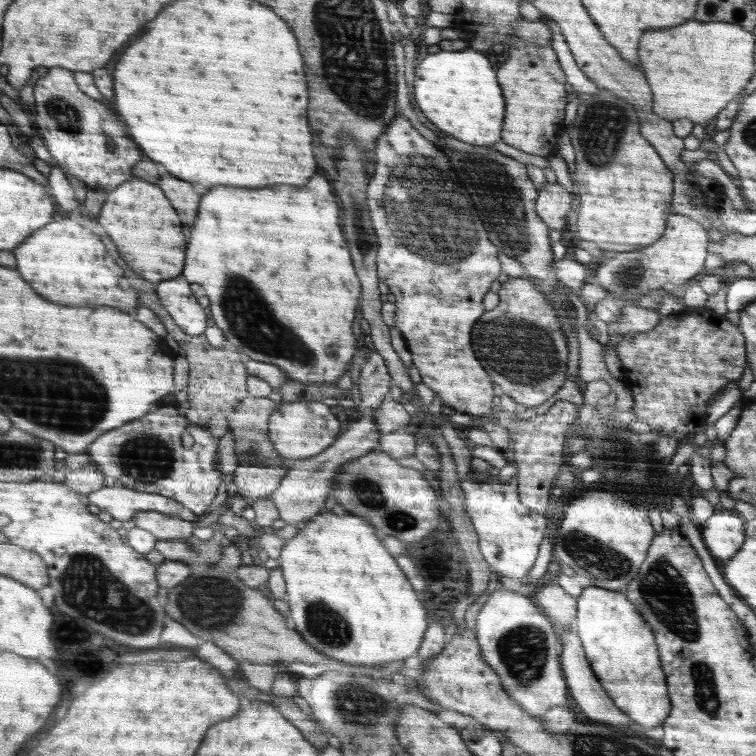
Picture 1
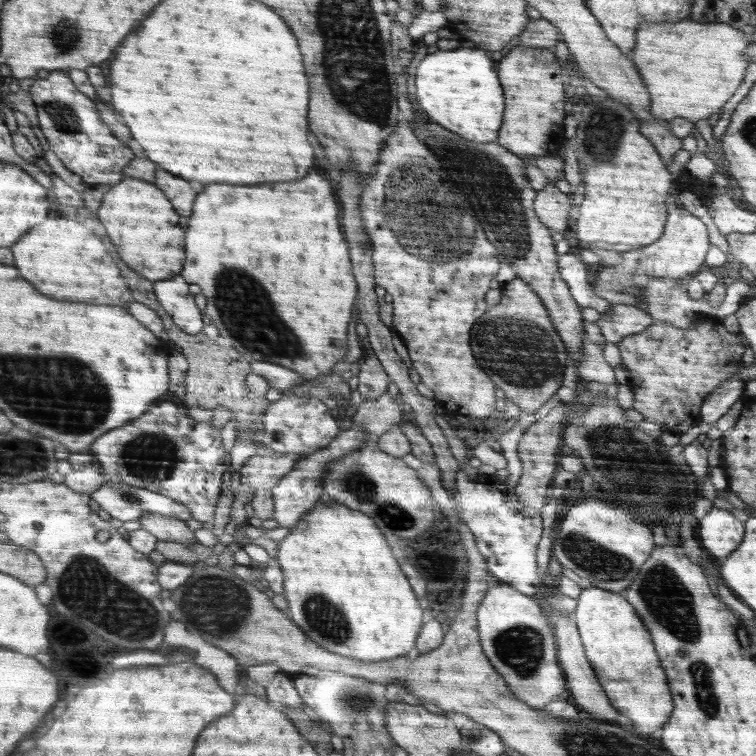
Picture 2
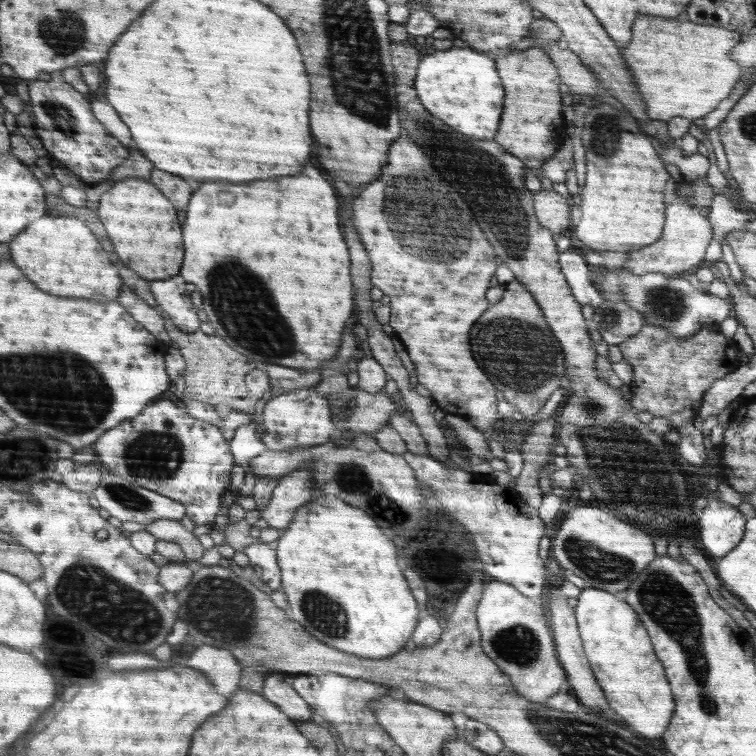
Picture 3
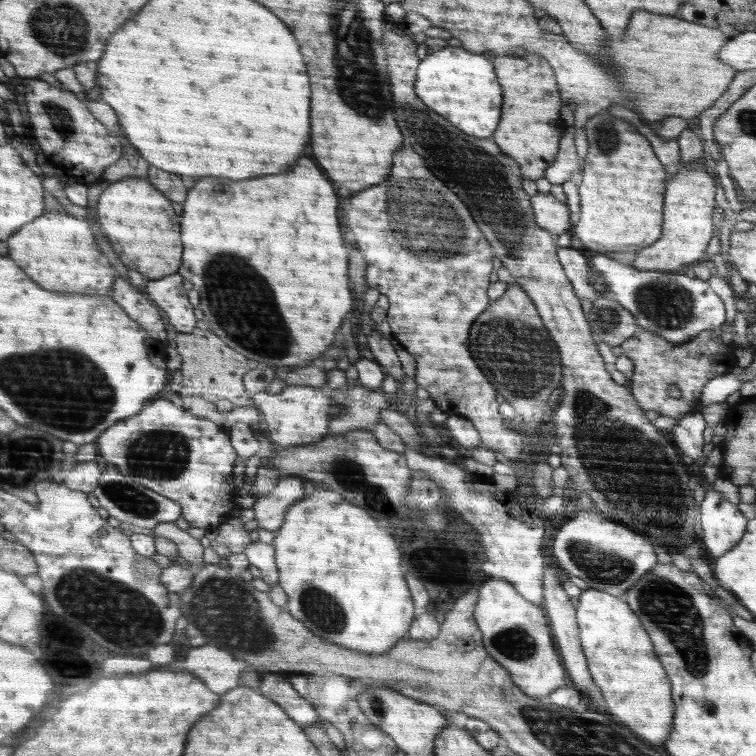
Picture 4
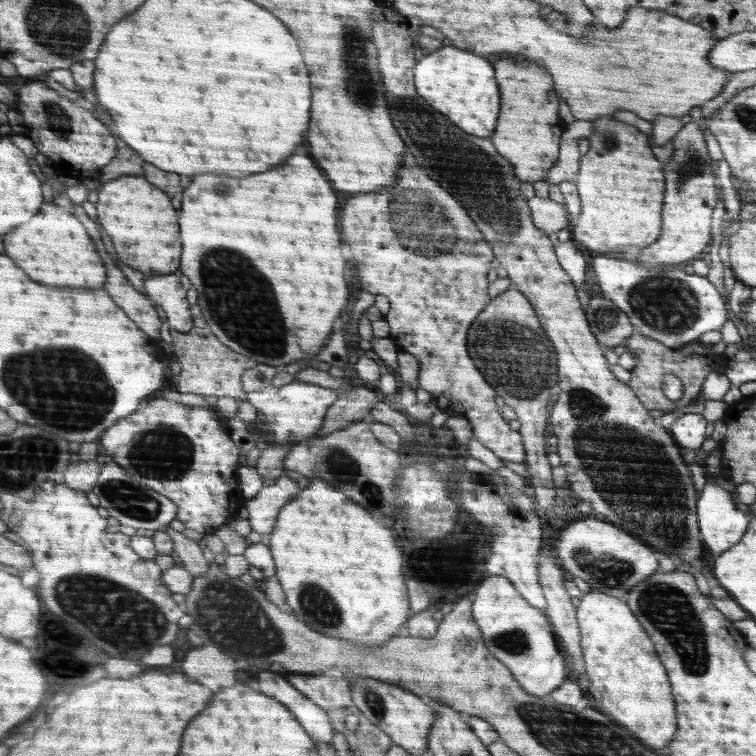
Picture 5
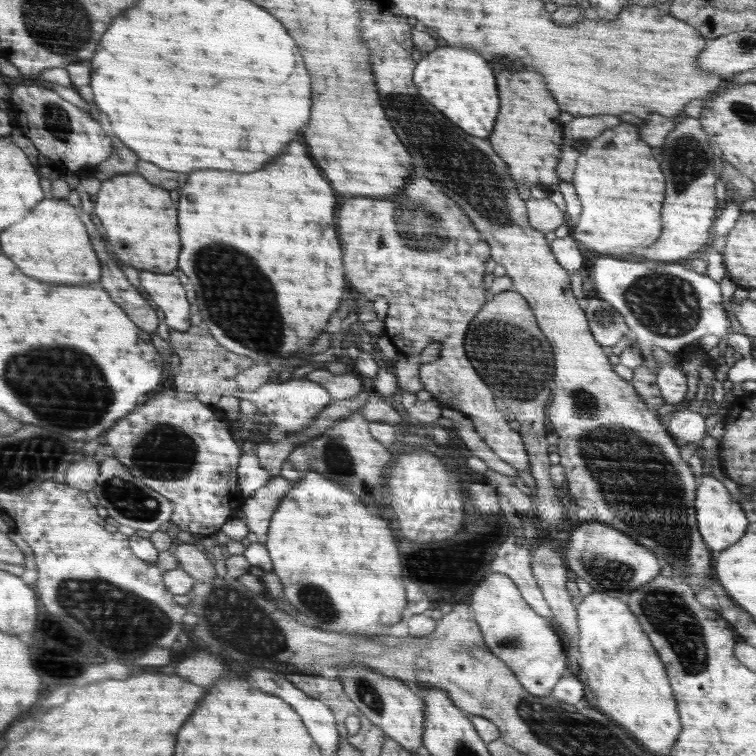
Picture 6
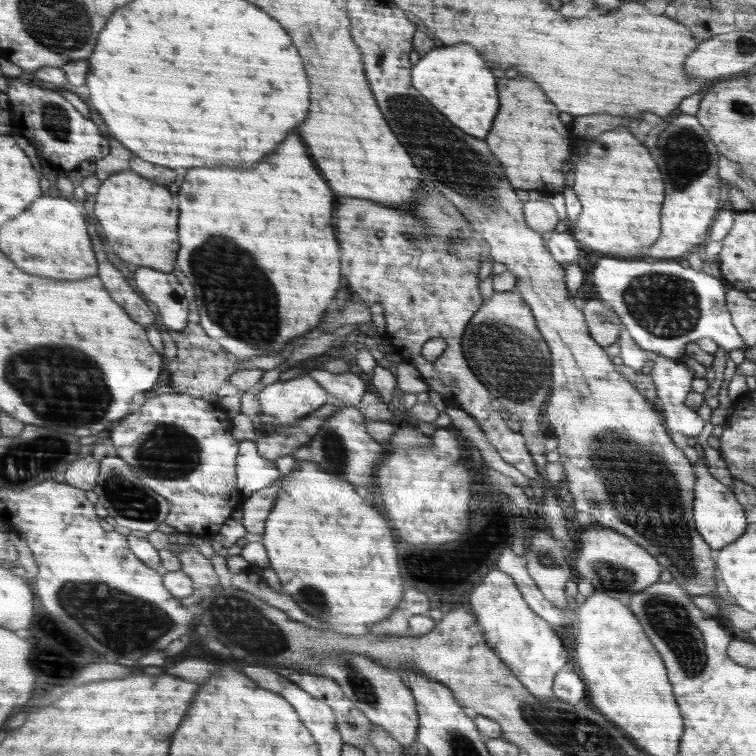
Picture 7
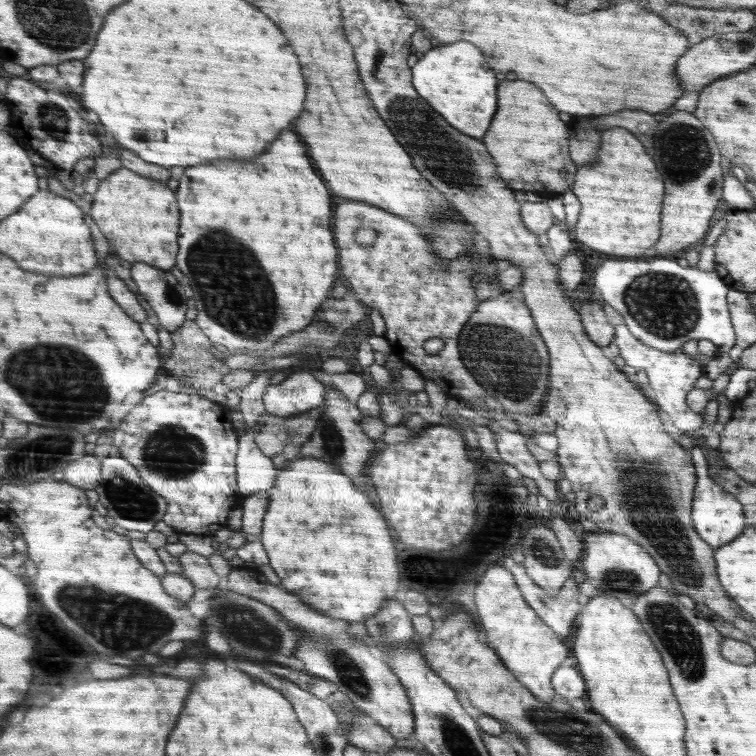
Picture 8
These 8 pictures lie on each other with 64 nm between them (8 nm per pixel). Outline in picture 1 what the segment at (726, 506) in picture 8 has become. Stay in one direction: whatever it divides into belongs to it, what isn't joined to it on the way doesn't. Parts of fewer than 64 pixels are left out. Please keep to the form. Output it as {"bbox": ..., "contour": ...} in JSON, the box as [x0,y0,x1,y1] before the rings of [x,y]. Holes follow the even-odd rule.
{"bbox":[700,509,746,558],"contour":[[[718,509],[704,525],[700,526],[706,548],[712,556],[732,558],[739,552],[746,534],[744,522],[734,512],[720,512]]]}

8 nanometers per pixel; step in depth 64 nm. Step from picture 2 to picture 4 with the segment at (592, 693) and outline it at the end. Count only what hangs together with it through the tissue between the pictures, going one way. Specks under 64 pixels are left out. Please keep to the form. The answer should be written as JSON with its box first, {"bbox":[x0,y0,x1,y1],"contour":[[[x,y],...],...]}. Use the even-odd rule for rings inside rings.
{"bbox":[544,566,594,696],"contour":[[[547,566],[544,571],[544,594],[546,602],[544,610],[547,611],[548,618],[551,619],[552,631],[555,632],[556,642],[560,644],[560,655],[563,656],[567,669],[570,671],[572,684],[576,686],[582,696],[588,696],[588,690],[594,686],[590,672],[586,668],[586,658],[582,654],[579,640],[579,627],[575,616],[575,607],[570,604],[571,597],[562,590],[558,578],[556,578],[556,570],[552,566]]]}

